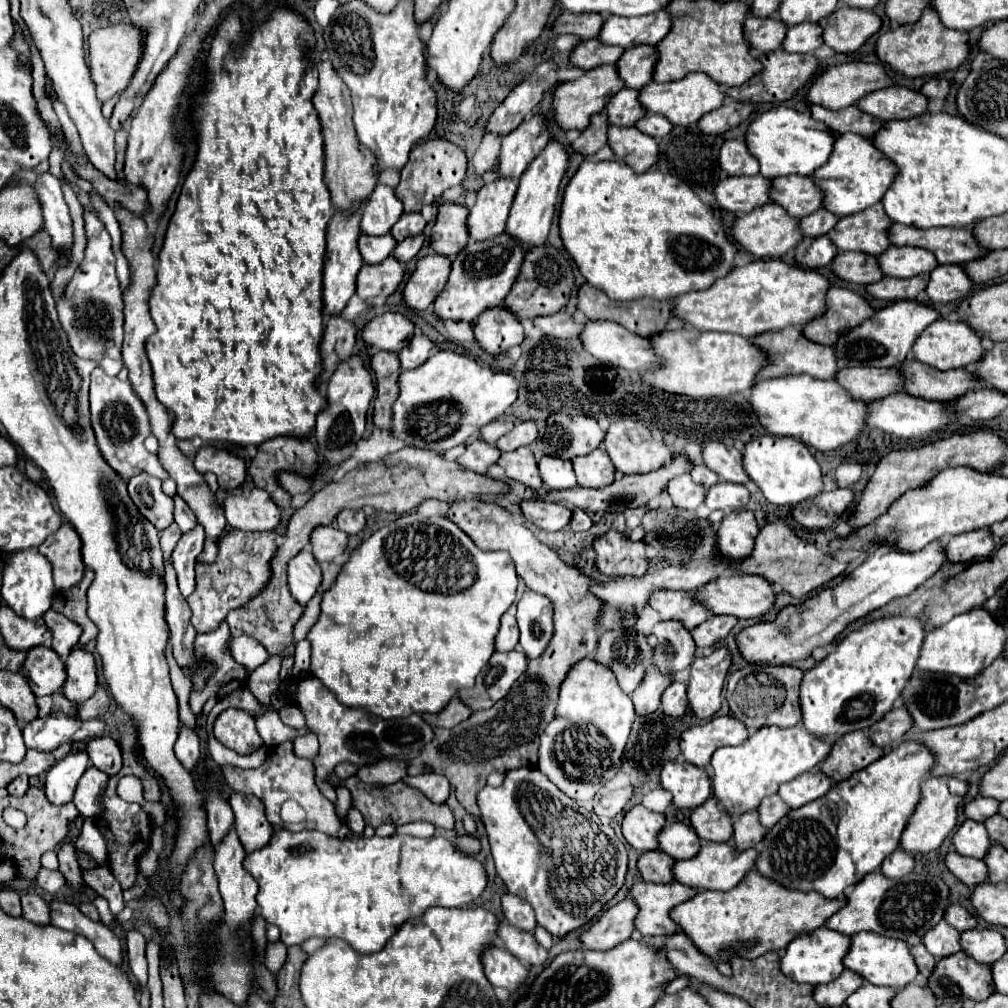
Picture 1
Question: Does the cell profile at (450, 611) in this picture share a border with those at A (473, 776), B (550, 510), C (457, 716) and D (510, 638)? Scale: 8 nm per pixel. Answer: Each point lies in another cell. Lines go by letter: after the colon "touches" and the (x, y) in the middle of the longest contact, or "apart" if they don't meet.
A: touches (484, 549)
B: apart
C: touches (442, 709)
D: touches (498, 630)

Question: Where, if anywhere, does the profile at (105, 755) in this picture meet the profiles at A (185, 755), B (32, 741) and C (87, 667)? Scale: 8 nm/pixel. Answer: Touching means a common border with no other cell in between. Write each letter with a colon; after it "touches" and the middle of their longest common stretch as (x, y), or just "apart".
A: apart
B: touches (93, 737)
C: apart

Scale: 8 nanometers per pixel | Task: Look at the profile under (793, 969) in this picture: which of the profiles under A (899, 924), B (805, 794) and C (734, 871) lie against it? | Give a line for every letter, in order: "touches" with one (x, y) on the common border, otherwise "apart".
A: touches (836, 931)
B: apart
C: apart

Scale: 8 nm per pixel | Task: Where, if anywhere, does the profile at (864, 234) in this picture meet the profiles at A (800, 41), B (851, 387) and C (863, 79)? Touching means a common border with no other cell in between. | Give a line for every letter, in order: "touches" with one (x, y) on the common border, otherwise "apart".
A: apart
B: apart
C: apart

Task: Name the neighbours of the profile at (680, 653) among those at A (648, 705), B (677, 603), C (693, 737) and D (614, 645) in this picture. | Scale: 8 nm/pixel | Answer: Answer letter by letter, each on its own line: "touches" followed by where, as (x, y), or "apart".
A: touches (662, 671)
B: touches (679, 621)
C: apart
D: touches (652, 654)

